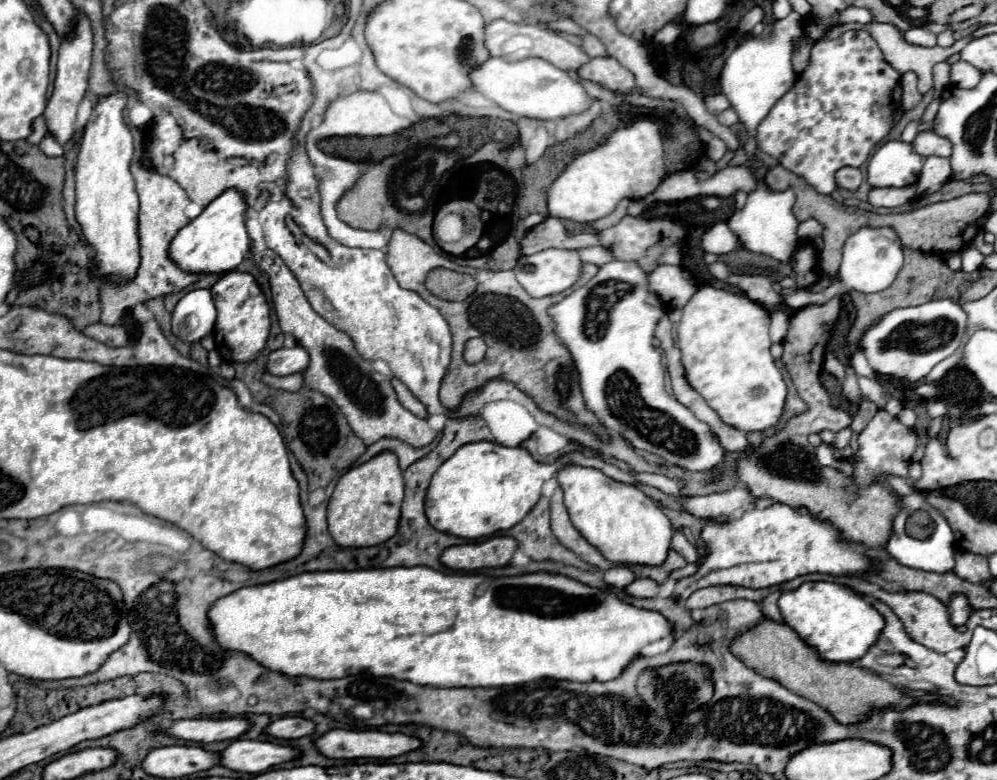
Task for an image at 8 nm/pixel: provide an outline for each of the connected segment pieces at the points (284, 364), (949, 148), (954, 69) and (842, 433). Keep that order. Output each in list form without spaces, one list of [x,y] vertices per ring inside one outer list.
[[[301,346],[279,348],[267,356],[265,370],[273,376],[289,376],[295,372],[303,372],[309,364],[309,354]]]
[[[931,130],[917,134],[917,138],[913,140],[913,146],[915,146],[915,150],[917,150],[921,156],[931,156],[931,154],[935,154],[935,156],[949,158],[951,152],[953,152],[953,144],[951,144],[947,138],[937,136],[937,134],[931,132]]]
[[[955,62],[951,66],[951,84],[959,88],[975,88],[981,80],[981,72],[977,72],[971,64],[965,62]]]
[[[847,426],[847,428],[843,428],[843,430],[839,430],[837,434],[835,434],[835,442],[833,442],[833,448],[845,448],[845,446],[849,446],[849,442],[851,442],[851,436],[853,436],[853,430]]]

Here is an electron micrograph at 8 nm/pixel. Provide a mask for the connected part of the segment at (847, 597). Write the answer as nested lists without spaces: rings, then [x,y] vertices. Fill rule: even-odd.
[[[805,582],[797,590],[783,592],[777,600],[779,610],[805,644],[817,648],[825,662],[855,662],[873,646],[885,626],[883,616],[851,588],[831,582]]]

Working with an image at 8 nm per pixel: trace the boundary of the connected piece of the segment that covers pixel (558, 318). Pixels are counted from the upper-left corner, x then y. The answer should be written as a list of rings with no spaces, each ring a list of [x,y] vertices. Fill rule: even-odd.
[[[613,260],[599,266],[597,274],[581,288],[549,308],[559,342],[569,350],[585,398],[599,422],[637,450],[653,452],[665,462],[687,470],[711,470],[723,460],[725,450],[689,408],[665,392],[665,370],[653,346],[653,330],[665,314],[663,306],[647,304],[645,272],[637,262]],[[613,296],[613,306],[607,298]]]

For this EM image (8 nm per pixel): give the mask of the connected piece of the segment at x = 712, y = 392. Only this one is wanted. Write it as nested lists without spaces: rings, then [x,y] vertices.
[[[705,284],[683,308],[683,318],[677,326],[677,346],[681,350],[681,362],[685,364],[689,384],[693,384],[725,424],[743,432],[757,432],[777,424],[783,412],[787,386],[783,384],[783,376],[769,352],[769,312],[765,308],[751,302],[745,294]]]

